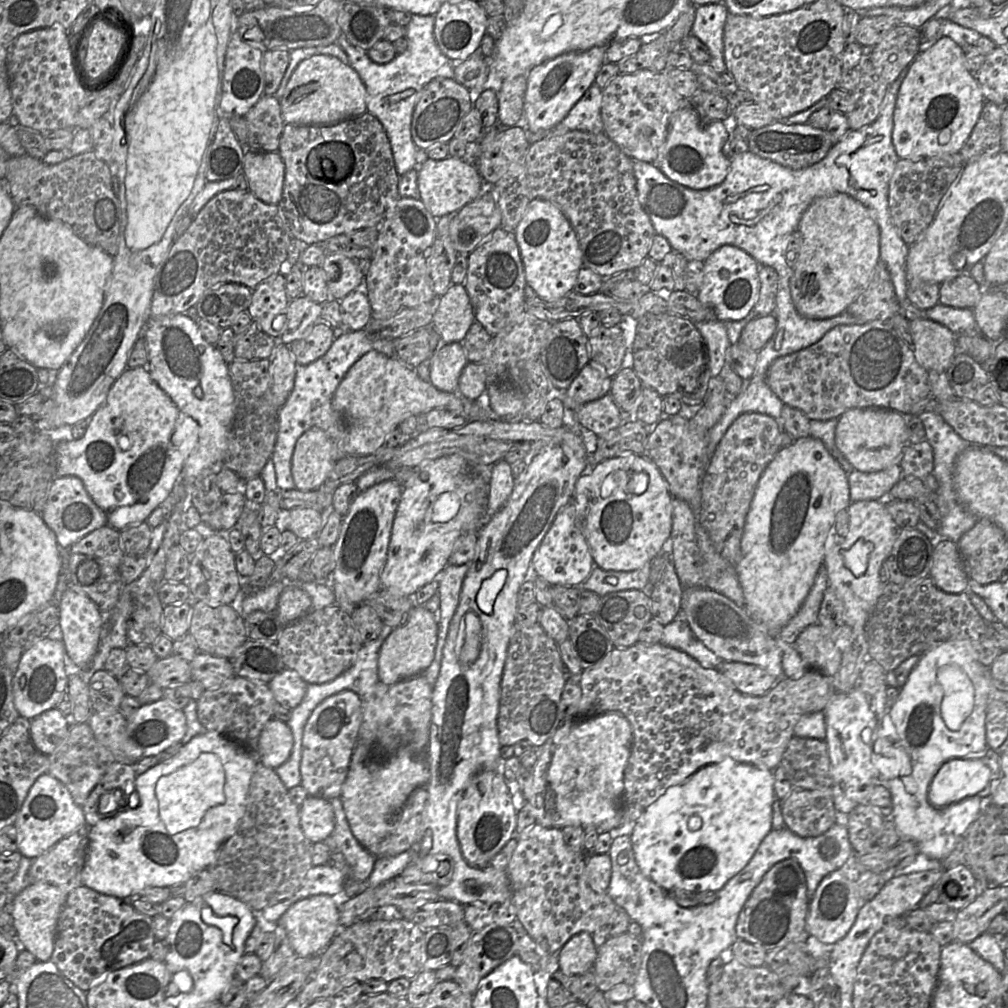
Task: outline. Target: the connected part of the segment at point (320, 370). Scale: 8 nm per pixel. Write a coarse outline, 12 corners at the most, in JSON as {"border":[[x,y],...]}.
{"border":[[365,329],[334,338],[323,356],[297,365],[279,409],[270,458],[279,490],[295,489],[292,454],[367,352],[394,357],[393,340]]}

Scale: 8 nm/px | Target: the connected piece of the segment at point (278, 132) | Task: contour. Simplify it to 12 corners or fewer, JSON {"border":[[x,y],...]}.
{"border":[[264,95],[244,116],[247,149],[279,150],[280,101]]}

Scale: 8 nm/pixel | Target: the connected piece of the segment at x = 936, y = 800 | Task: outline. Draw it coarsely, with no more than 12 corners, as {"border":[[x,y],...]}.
{"border":[[951,759],[928,800],[943,808],[976,796],[989,775],[981,760]]}

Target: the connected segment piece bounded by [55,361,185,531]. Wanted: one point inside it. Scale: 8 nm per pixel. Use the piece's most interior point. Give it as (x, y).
(127, 459)

